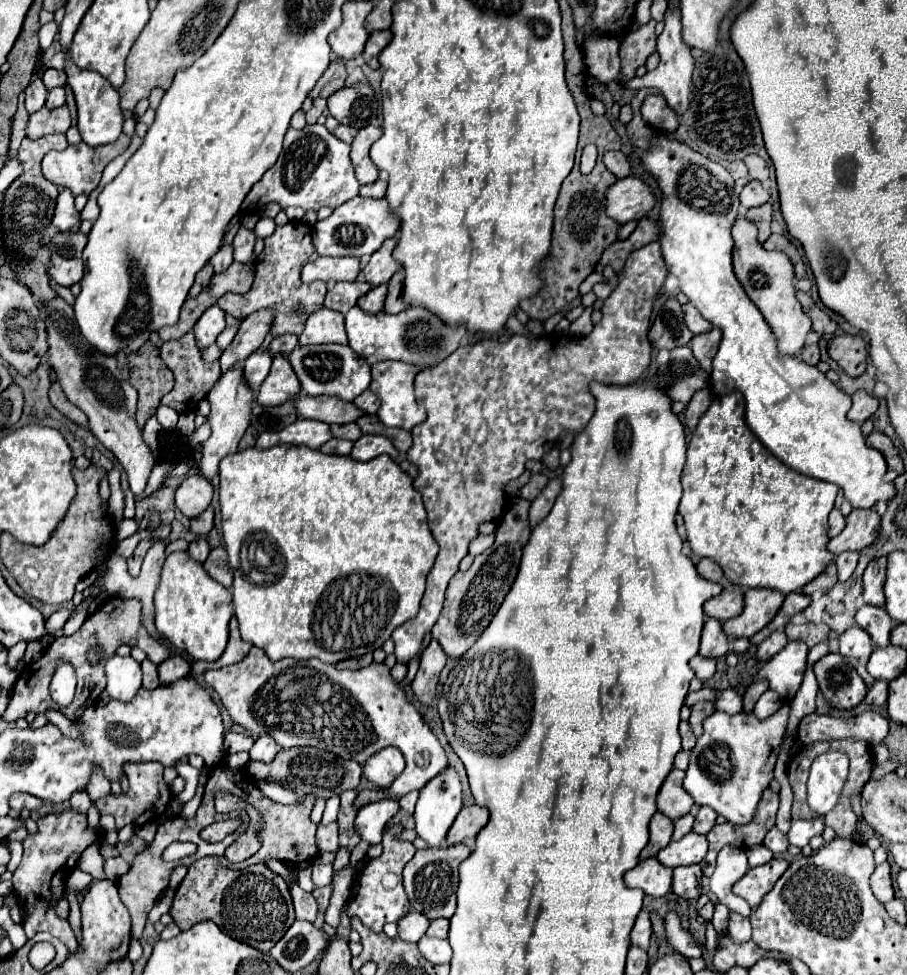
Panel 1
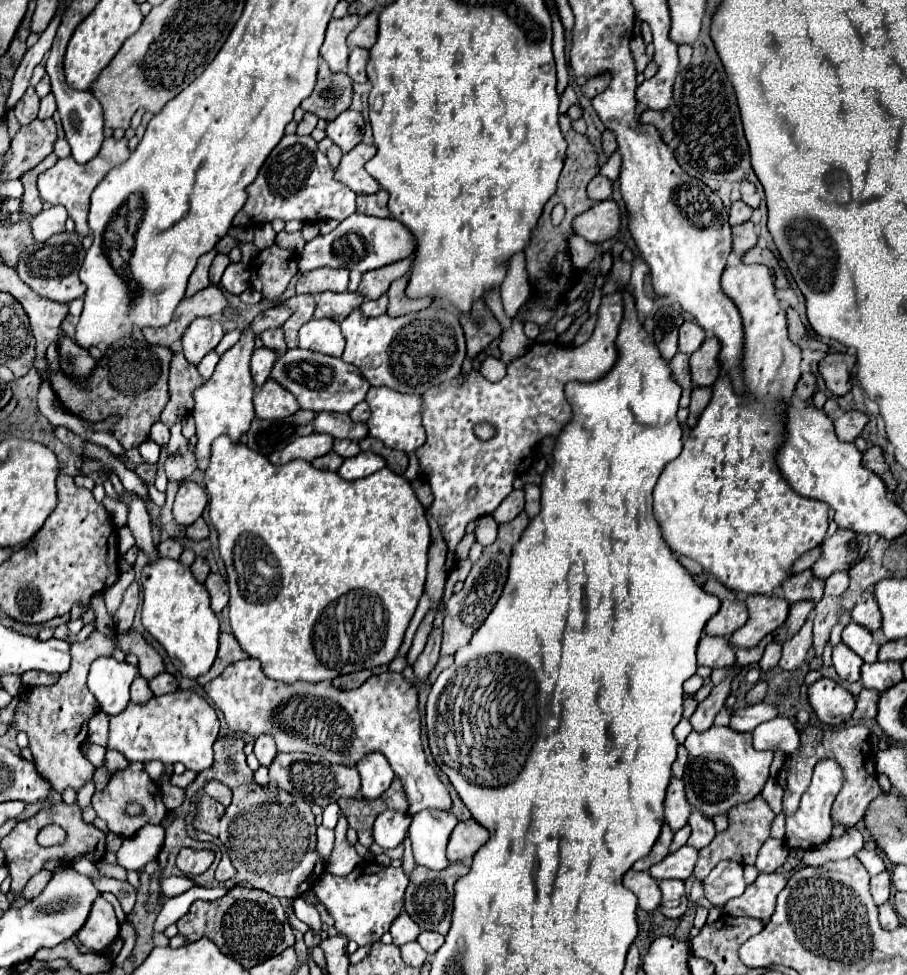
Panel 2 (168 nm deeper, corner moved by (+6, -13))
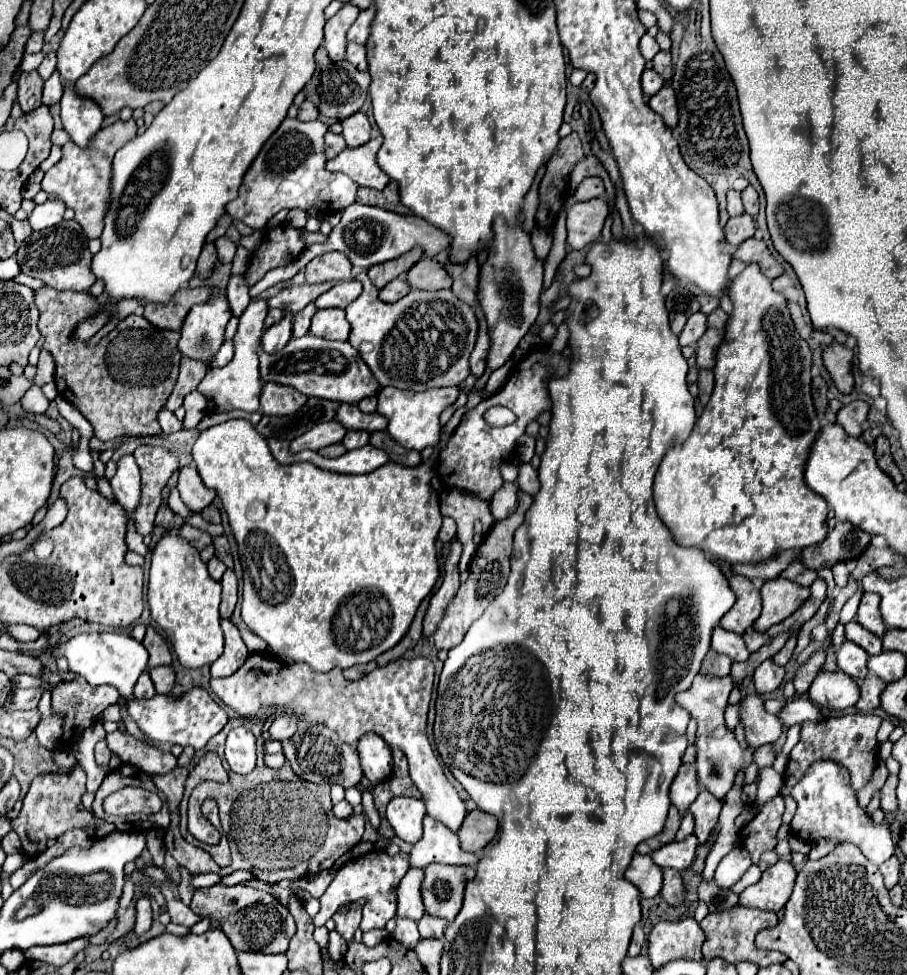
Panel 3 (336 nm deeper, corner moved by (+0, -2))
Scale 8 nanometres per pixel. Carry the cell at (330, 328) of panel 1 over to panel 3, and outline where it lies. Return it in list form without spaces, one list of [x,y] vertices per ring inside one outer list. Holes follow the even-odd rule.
[[[319,309],[311,321],[311,335],[323,339],[339,339],[347,341],[349,338],[349,321],[343,309]]]

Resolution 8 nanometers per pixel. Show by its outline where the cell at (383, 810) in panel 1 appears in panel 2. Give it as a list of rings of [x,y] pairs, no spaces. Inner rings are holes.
[[[385,810],[381,816],[377,816],[373,826],[375,844],[379,844],[381,848],[397,848],[399,844],[403,844],[411,820],[413,816],[409,816],[407,812]]]

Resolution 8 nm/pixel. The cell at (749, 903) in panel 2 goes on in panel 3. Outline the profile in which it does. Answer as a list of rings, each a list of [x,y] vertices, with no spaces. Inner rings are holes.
[[[779,859],[773,867],[763,873],[763,877],[755,885],[747,887],[739,895],[739,905],[763,911],[779,911],[791,895],[795,877],[797,871],[793,869],[793,865],[789,861]]]

